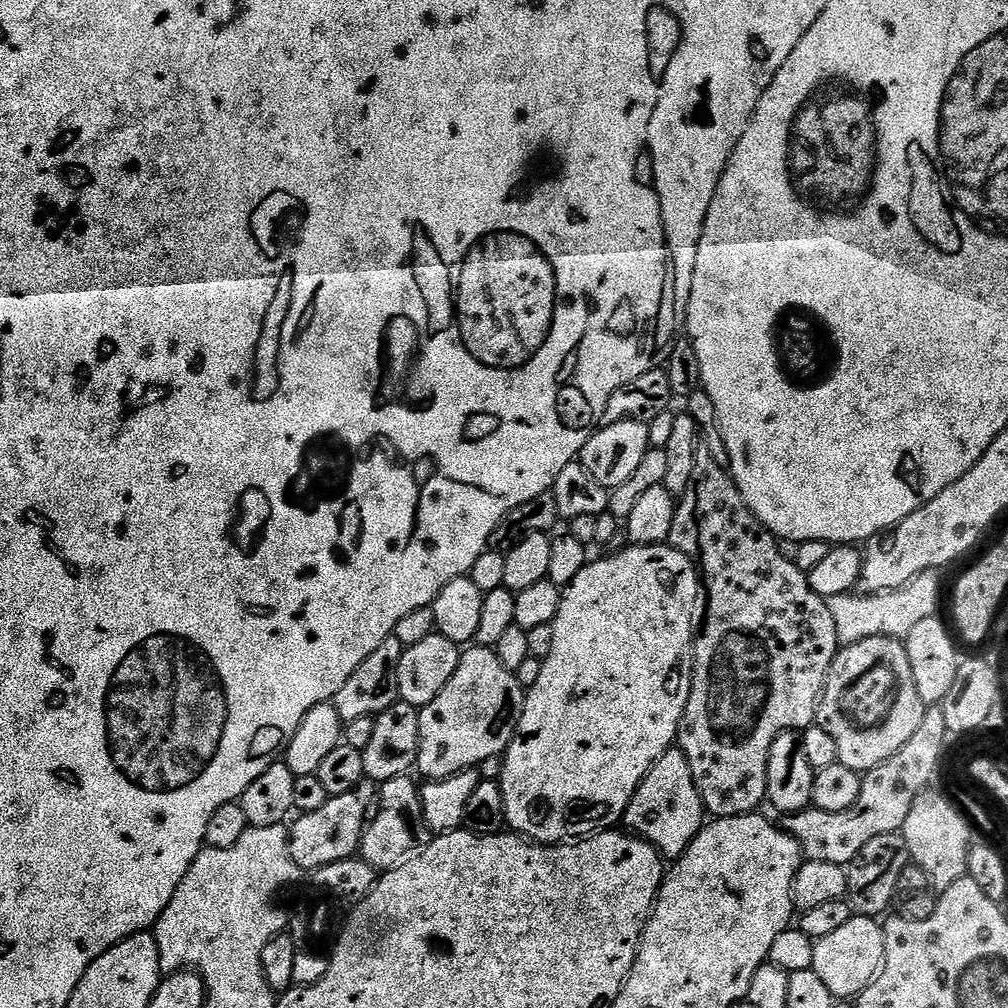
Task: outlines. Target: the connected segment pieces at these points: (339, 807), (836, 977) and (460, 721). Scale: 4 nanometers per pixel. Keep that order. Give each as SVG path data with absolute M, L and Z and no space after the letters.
M355 791L329 796L326 806L295 817L296 825L291 825L288 834L290 858L294 858L296 865L305 873L311 874L322 866L330 866L330 862L351 860L359 853L366 821L370 816L368 800L360 795L359 791Z
M853 915L846 926L834 930L834 934L826 934L826 938L815 941L813 970L826 982L833 998L848 996L855 998L867 990L884 968L886 958L886 942L884 929L871 916Z
M472 646L461 655L458 670L454 670L454 678L442 686L442 694L434 698L420 714L420 745L416 755L415 771L421 772L425 781L445 780L463 772L466 768L475 768L486 758L494 758L507 752L508 744L516 737L516 727L524 709L525 689L520 687L516 674L506 670L491 648Z

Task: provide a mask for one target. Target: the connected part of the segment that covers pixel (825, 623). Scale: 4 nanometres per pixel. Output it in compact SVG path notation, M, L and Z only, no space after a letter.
M707 447L696 449L694 475L690 477L690 486L686 486L683 496L679 497L674 514L674 526L668 535L671 547L686 554L696 566L700 574L703 591L708 596L708 617L704 620L704 629L699 629L694 640L694 659L692 662L692 689L690 698L684 707L684 717L680 719L678 746L686 754L690 762L690 770L694 774L694 782L698 786L698 794L704 803L705 813L713 817L747 816L755 813L761 803L765 803L768 795L768 763L770 750L774 742L783 732L803 733L804 729L816 724L816 712L820 708L820 695L824 693L824 684L828 681L830 666L842 645L838 638L838 626L834 626L834 614L830 614L828 600L819 596L811 589L808 573L798 570L796 562L781 557L782 544L773 536L760 519L746 506L742 494L732 479L729 469L710 455Z

